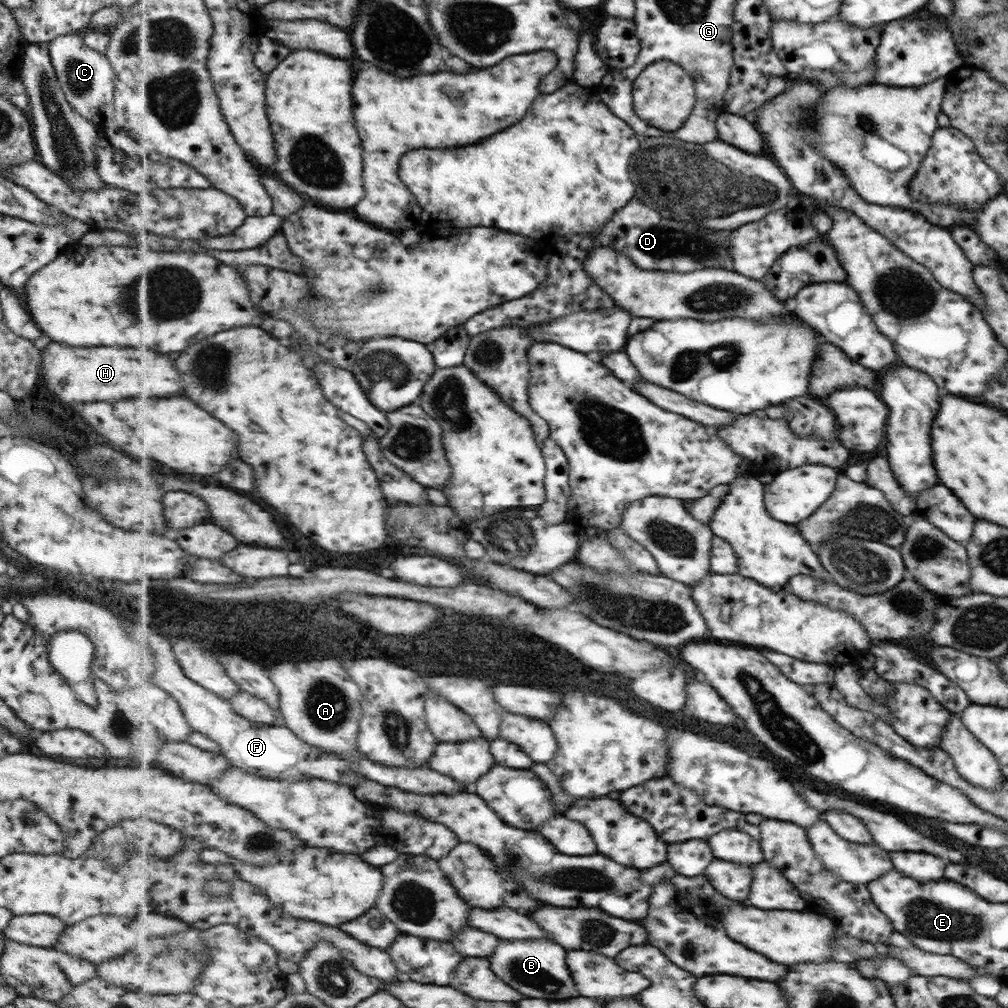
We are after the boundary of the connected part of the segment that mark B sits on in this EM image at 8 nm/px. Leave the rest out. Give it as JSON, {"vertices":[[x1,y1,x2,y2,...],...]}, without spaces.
{"vertices":[[502,939,501,942,499,952,491,956,491,964,495,964,495,974,501,980,507,980,511,988,519,988,525,996,536,999,565,1000,582,995,567,964,569,950,563,945,551,939]]}

